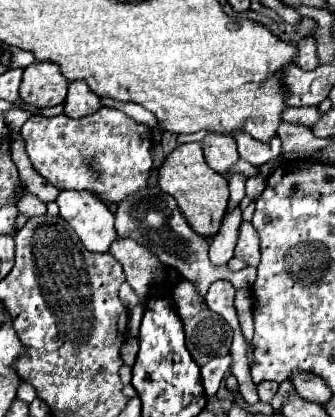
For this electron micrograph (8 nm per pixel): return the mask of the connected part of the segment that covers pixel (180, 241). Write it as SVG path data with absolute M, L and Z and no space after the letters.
M157 185L135 191L117 203L115 229L117 229L119 237L129 237L129 239L137 241L139 245L149 249L153 255L157 255L161 259L161 263L179 271L179 275L183 275L185 279L189 279L195 285L197 293L205 293L211 283L223 279L231 282L236 290L249 289L255 282L256 267L248 266L238 272L230 272L227 271L227 265L221 265L221 267L213 265L207 255L209 241L203 239L199 233L195 233L189 227L189 223L185 221L185 217L181 215L181 211L177 207L177 203L165 191L161 191Z

